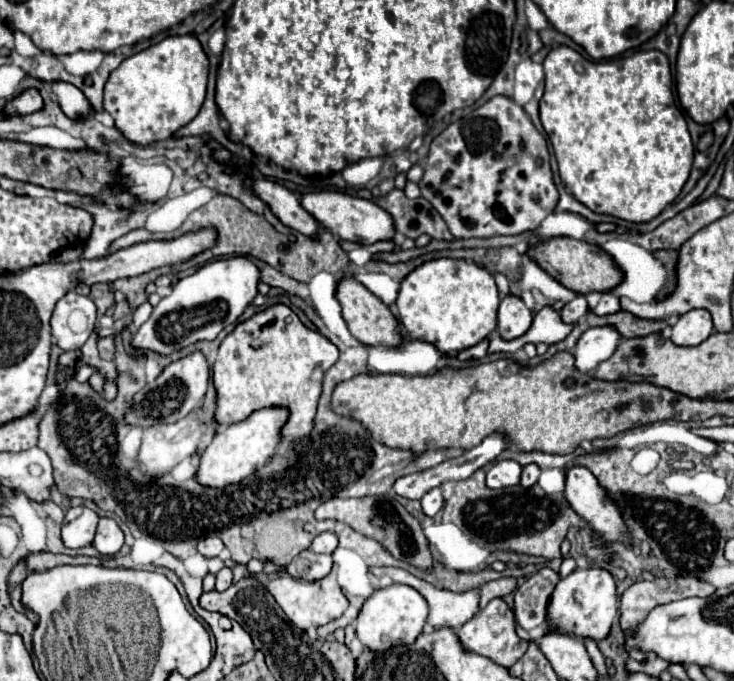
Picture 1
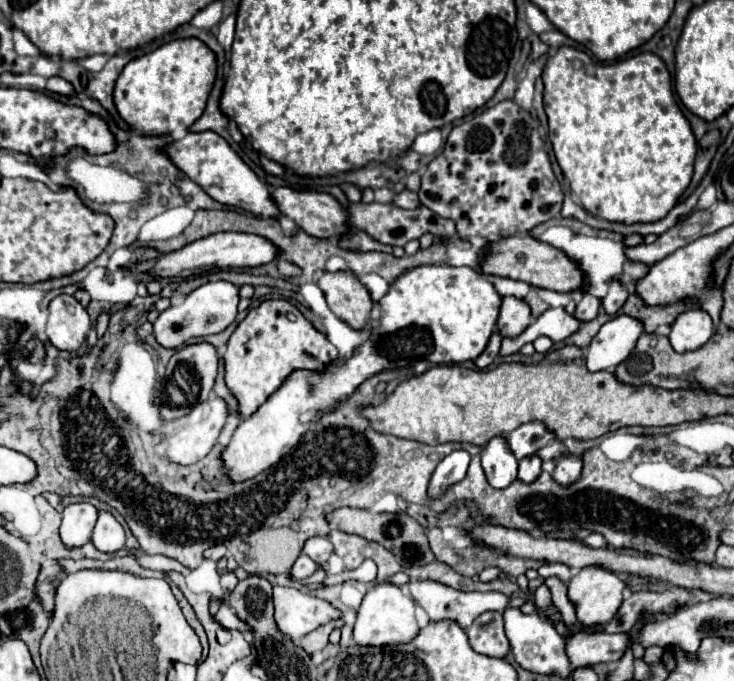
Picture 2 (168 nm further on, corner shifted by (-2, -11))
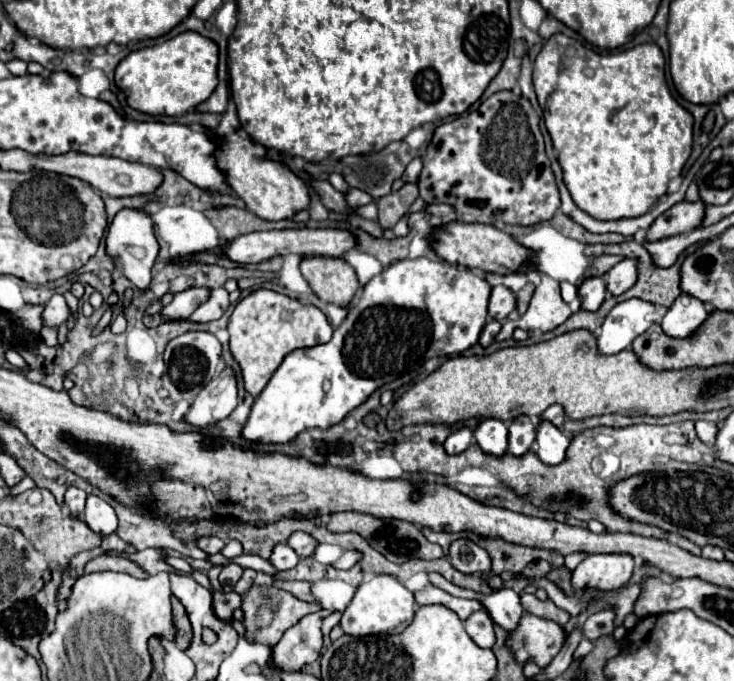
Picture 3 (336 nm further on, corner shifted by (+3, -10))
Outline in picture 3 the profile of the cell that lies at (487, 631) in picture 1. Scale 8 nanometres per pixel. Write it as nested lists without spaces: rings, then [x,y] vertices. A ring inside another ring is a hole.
[[[485,609],[473,613],[467,621],[465,621],[465,631],[467,635],[483,649],[491,649],[495,645],[495,629],[493,629],[493,621],[489,617],[489,613]]]

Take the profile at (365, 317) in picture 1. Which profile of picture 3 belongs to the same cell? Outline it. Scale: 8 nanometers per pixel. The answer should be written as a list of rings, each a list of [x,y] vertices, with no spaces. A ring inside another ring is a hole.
[[[305,257],[301,273],[321,301],[337,307],[347,307],[359,289],[353,267],[343,259]]]

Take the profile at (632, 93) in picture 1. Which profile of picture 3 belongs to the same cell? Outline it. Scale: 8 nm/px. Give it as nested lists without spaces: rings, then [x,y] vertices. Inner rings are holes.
[[[553,35],[551,39],[545,41],[541,53],[535,59],[535,67],[533,67],[533,85],[535,85],[535,93],[539,99],[539,105],[543,109],[543,119],[545,119],[545,127],[553,139],[553,147],[557,149],[557,161],[563,169],[563,179],[565,185],[575,201],[575,205],[579,209],[583,209],[585,213],[589,213],[595,219],[625,219],[625,217],[639,217],[645,215],[653,203],[663,197],[667,193],[667,185],[673,177],[679,177],[689,155],[691,155],[691,143],[693,143],[693,117],[691,113],[687,113],[669,93],[669,87],[665,83],[665,57],[661,53],[661,49],[655,43],[643,43],[643,45],[635,45],[631,49],[623,49],[617,53],[597,53],[593,49],[587,49],[583,43],[579,43],[577,39],[571,39],[567,35]]]

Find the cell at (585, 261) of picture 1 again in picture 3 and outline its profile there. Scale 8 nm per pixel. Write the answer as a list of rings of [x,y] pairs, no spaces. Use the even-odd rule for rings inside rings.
[[[445,223],[435,231],[435,251],[441,259],[449,261],[451,265],[461,265],[467,269],[481,269],[483,273],[499,273],[509,275],[517,273],[521,267],[525,267],[529,261],[533,261],[533,251],[517,243],[509,233],[499,231],[493,225],[481,225],[481,223]]]

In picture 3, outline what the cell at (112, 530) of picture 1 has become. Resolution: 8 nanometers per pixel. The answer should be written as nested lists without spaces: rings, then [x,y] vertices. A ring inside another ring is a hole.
[[[95,495],[87,497],[85,523],[93,533],[97,533],[101,537],[113,535],[117,531],[117,515],[115,515],[113,507]]]

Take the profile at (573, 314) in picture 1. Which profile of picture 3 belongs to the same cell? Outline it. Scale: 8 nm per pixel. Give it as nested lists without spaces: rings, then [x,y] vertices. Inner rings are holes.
[[[593,277],[583,281],[579,287],[579,299],[581,299],[581,309],[585,311],[597,311],[605,299],[605,283],[601,277]]]

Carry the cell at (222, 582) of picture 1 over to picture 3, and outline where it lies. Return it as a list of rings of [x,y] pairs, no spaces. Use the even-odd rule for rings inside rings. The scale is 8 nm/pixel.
[[[227,563],[227,565],[223,567],[221,575],[219,575],[219,583],[221,583],[225,589],[229,589],[229,587],[233,587],[233,585],[239,581],[241,573],[243,573],[243,569],[241,569],[239,565],[235,565],[235,563]]]

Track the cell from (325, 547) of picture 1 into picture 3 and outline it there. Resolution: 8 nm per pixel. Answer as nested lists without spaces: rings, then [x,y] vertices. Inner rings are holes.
[[[295,531],[295,533],[289,537],[287,545],[289,545],[291,549],[295,549],[295,553],[297,553],[299,557],[311,557],[311,555],[315,553],[315,549],[317,549],[319,543],[317,543],[309,533]]]

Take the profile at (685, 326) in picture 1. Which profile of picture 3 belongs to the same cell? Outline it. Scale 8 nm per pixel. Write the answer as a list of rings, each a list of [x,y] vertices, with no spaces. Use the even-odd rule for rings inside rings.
[[[681,293],[675,303],[667,309],[667,315],[663,317],[663,331],[669,337],[675,339],[687,339],[691,337],[705,321],[707,321],[707,311],[705,311],[705,303],[695,299],[693,295]]]

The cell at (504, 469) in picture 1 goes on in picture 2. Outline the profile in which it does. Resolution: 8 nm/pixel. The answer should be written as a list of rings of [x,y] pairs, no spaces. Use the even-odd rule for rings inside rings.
[[[494,436],[482,450],[482,468],[494,488],[508,488],[516,480],[518,460],[508,448],[506,436]]]

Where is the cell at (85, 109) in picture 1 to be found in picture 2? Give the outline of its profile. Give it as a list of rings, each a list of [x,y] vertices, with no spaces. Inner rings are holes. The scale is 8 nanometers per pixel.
[[[52,76],[48,78],[48,84],[46,84],[46,90],[52,90],[56,94],[62,94],[62,96],[68,96],[68,94],[74,94],[74,88],[70,82],[66,82],[64,78],[60,76]]]

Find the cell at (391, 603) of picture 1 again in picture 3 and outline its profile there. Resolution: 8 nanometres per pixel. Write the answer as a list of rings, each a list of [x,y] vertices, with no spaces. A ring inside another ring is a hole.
[[[375,575],[371,581],[359,585],[359,589],[355,591],[353,601],[345,609],[339,625],[347,635],[355,635],[355,637],[379,635],[379,633],[399,635],[413,621],[415,607],[417,605],[415,605],[413,593],[409,589],[405,589],[395,577],[391,577],[391,575]]]

